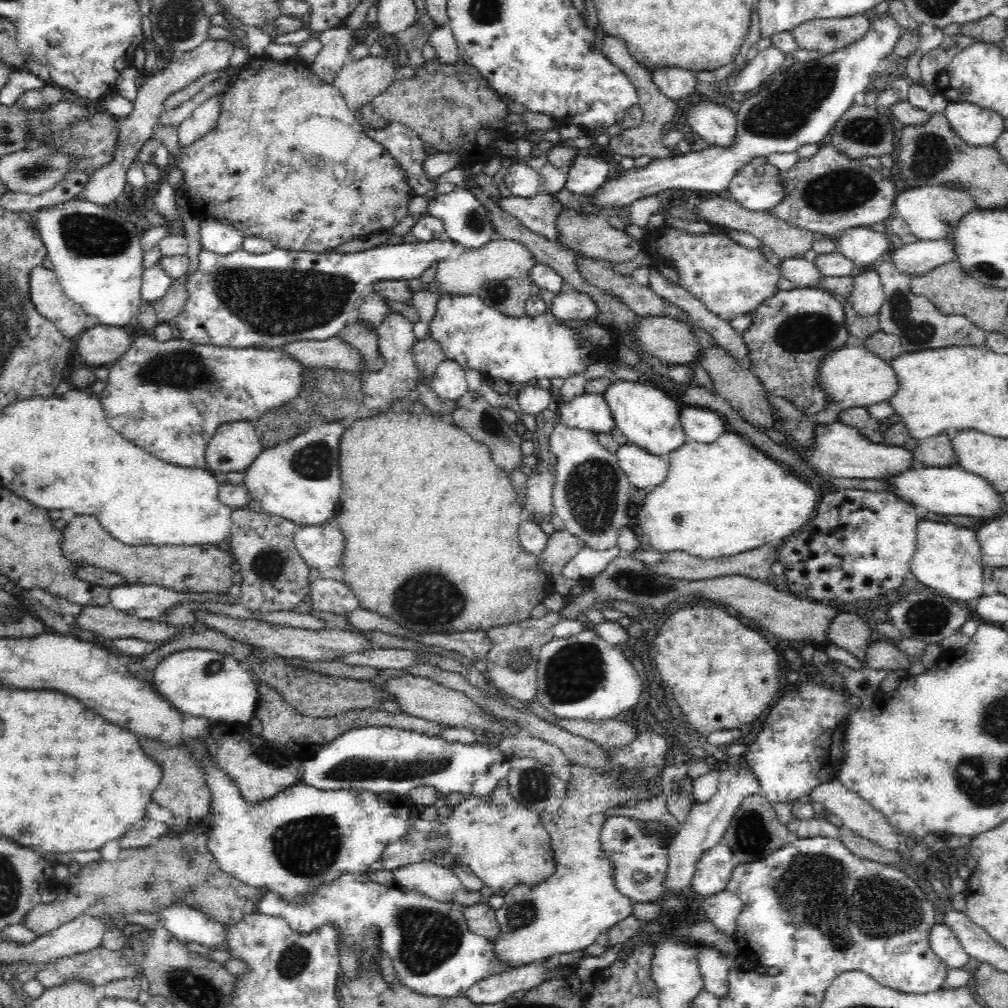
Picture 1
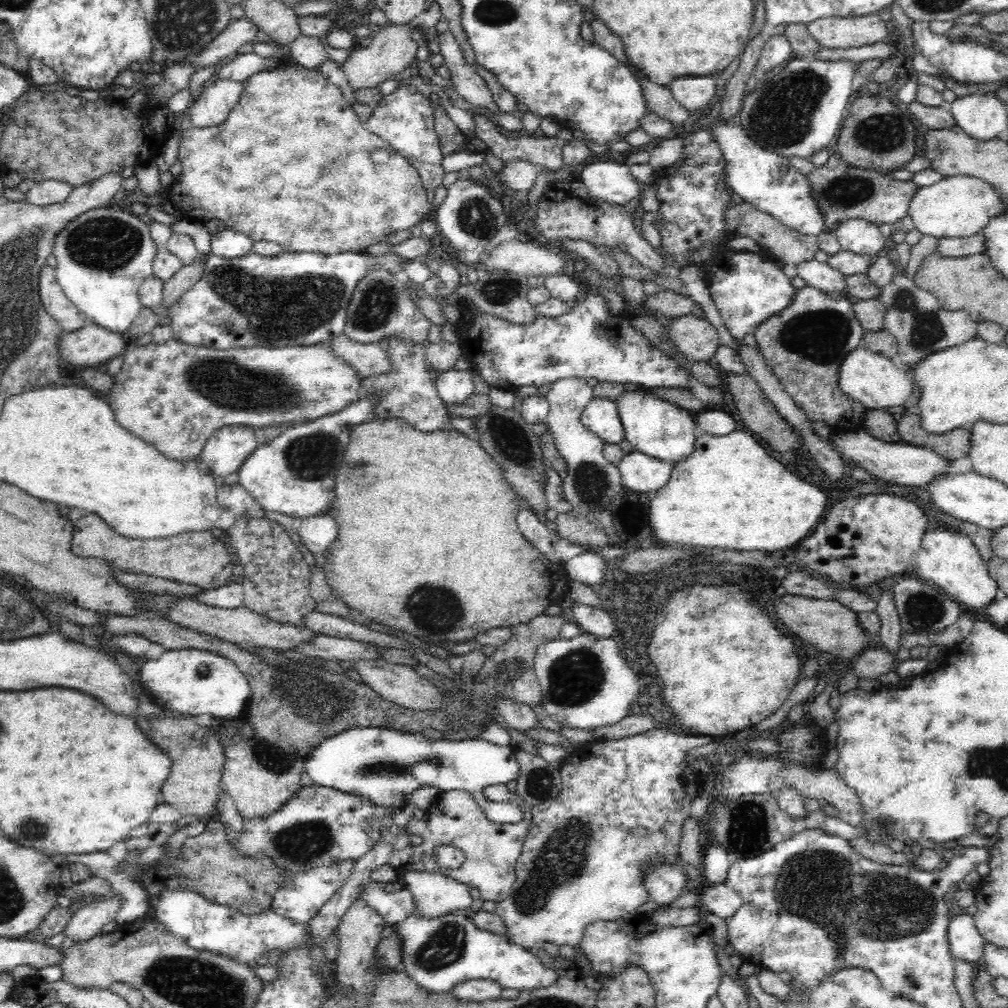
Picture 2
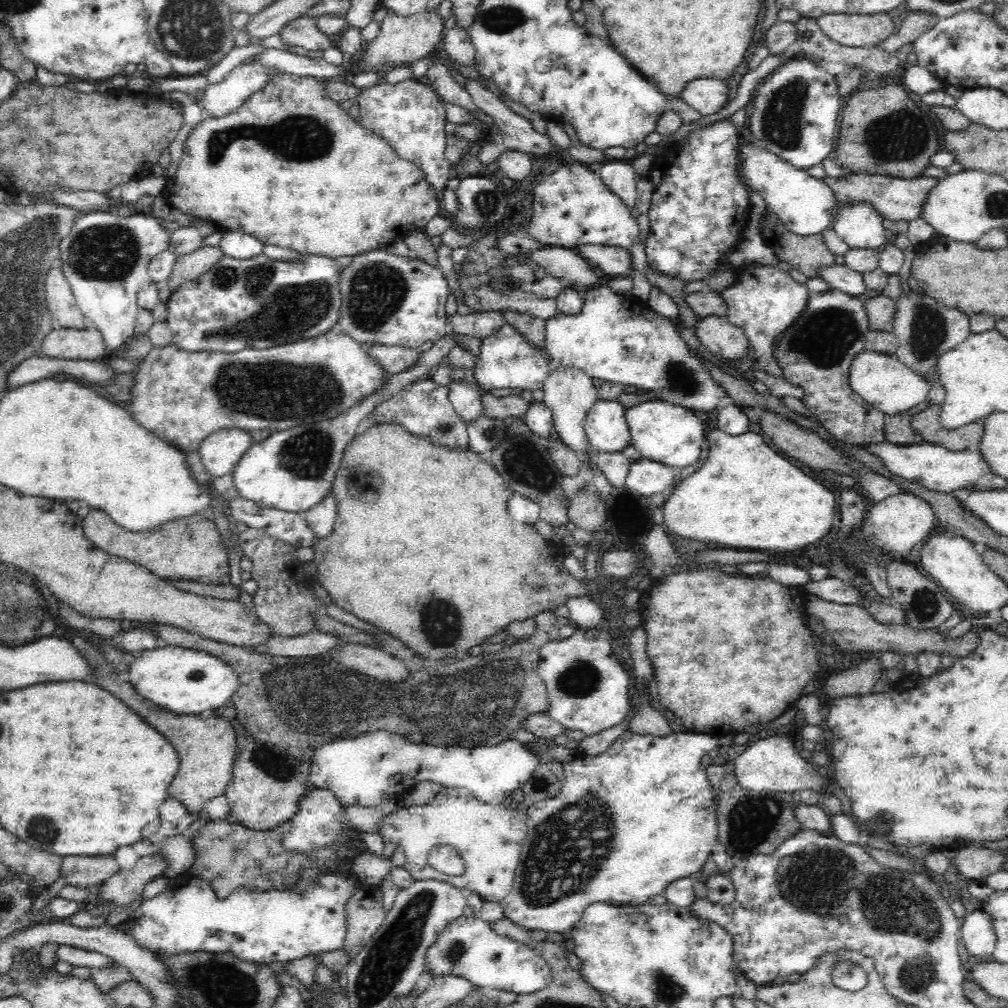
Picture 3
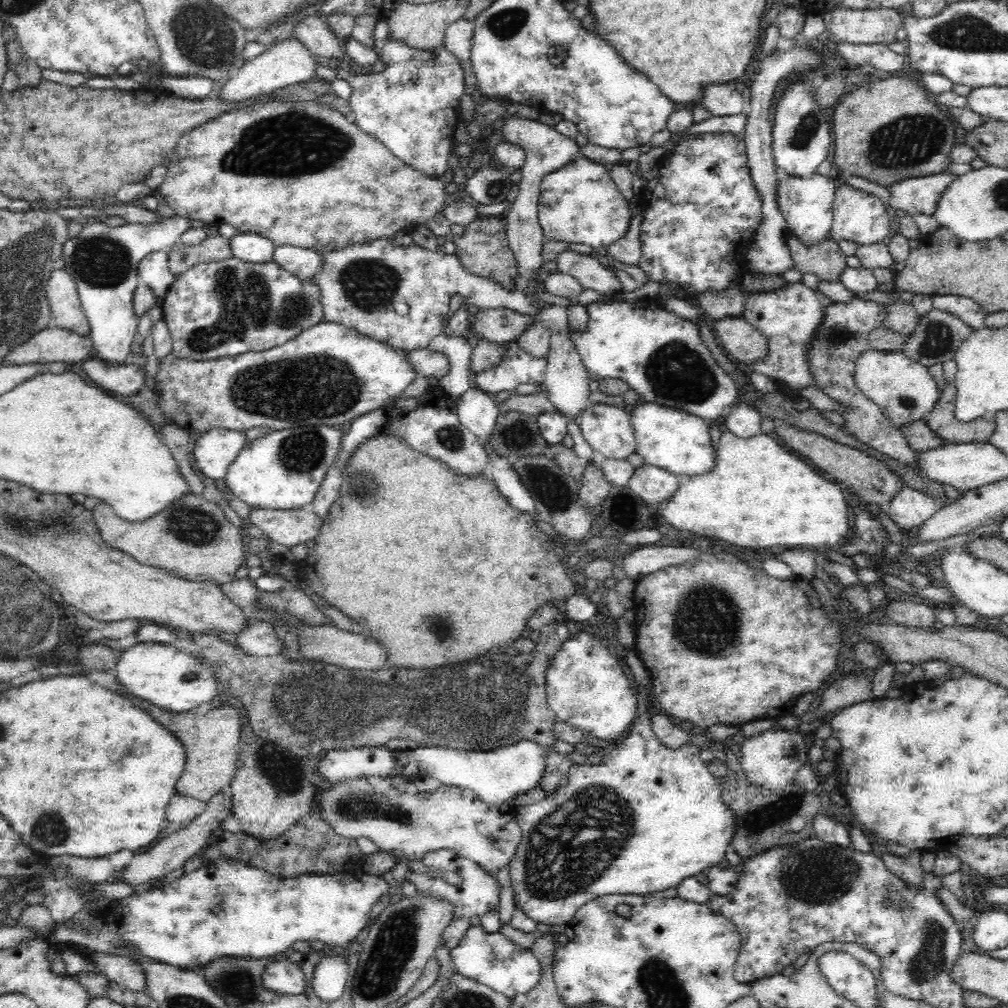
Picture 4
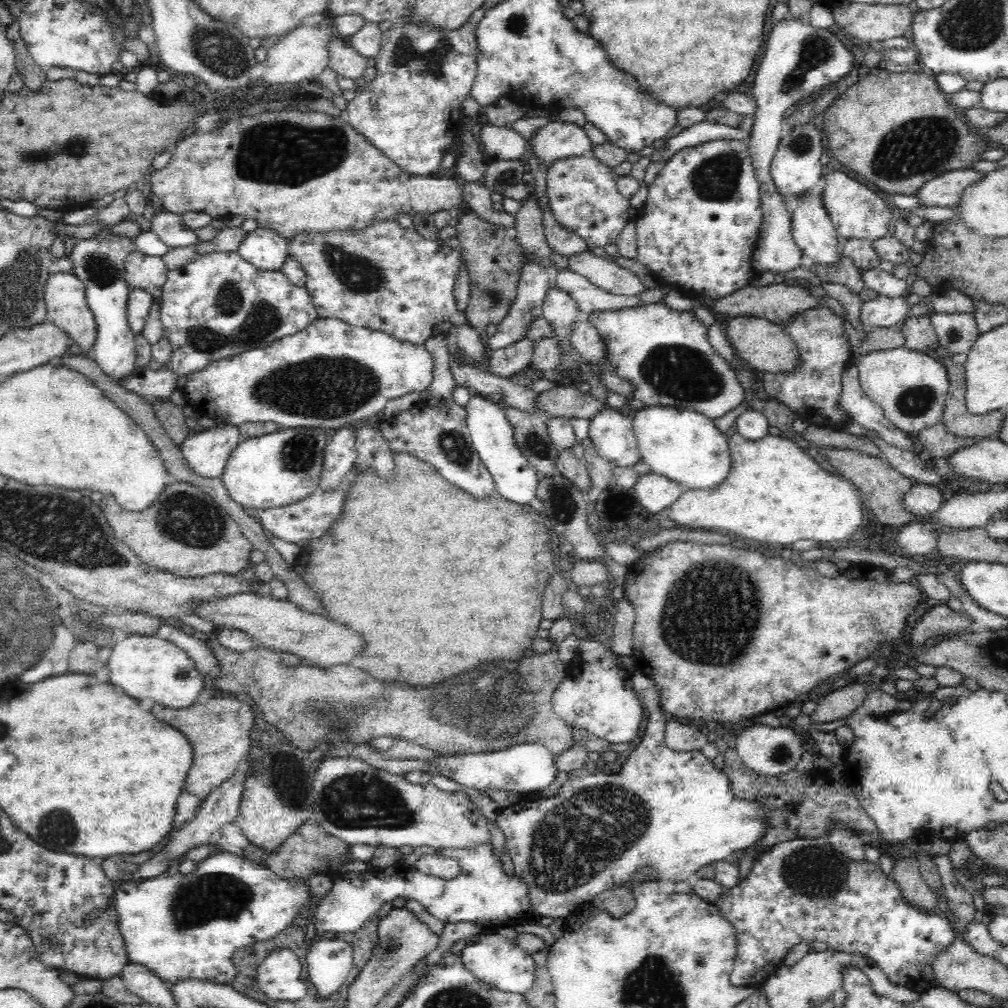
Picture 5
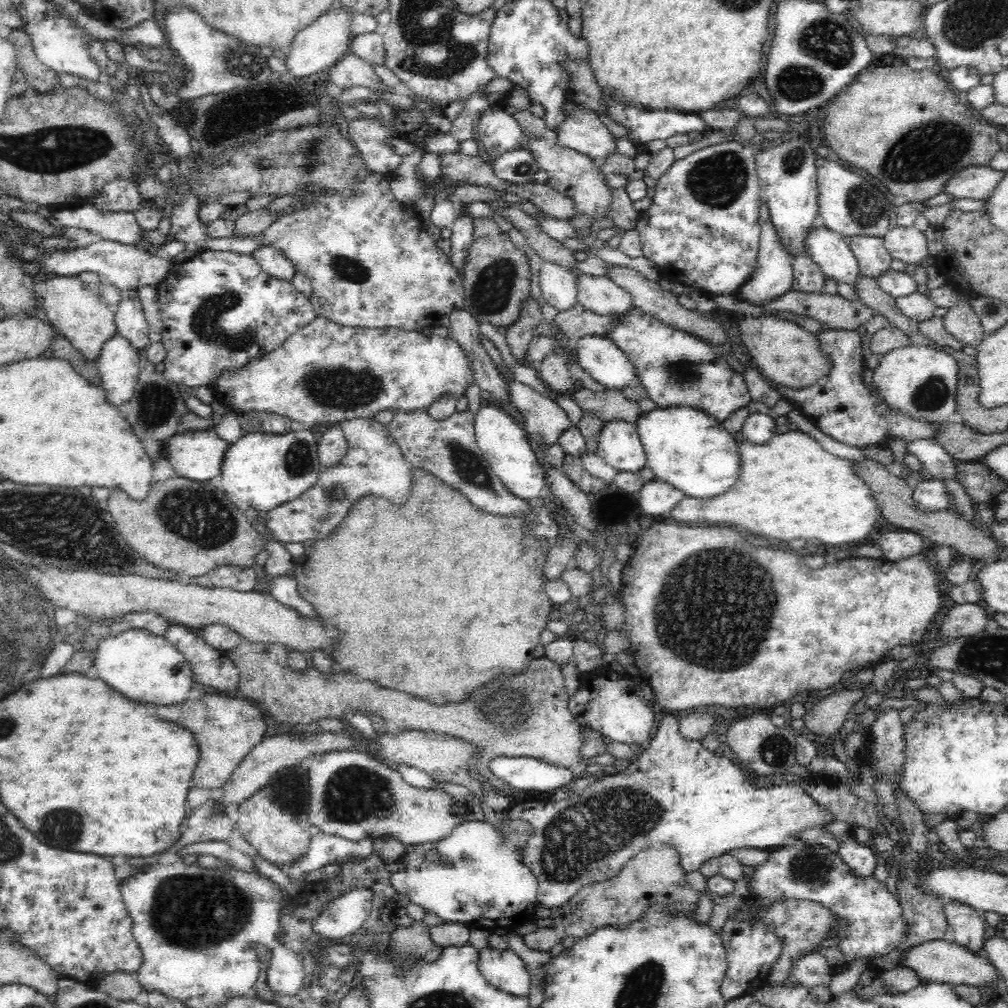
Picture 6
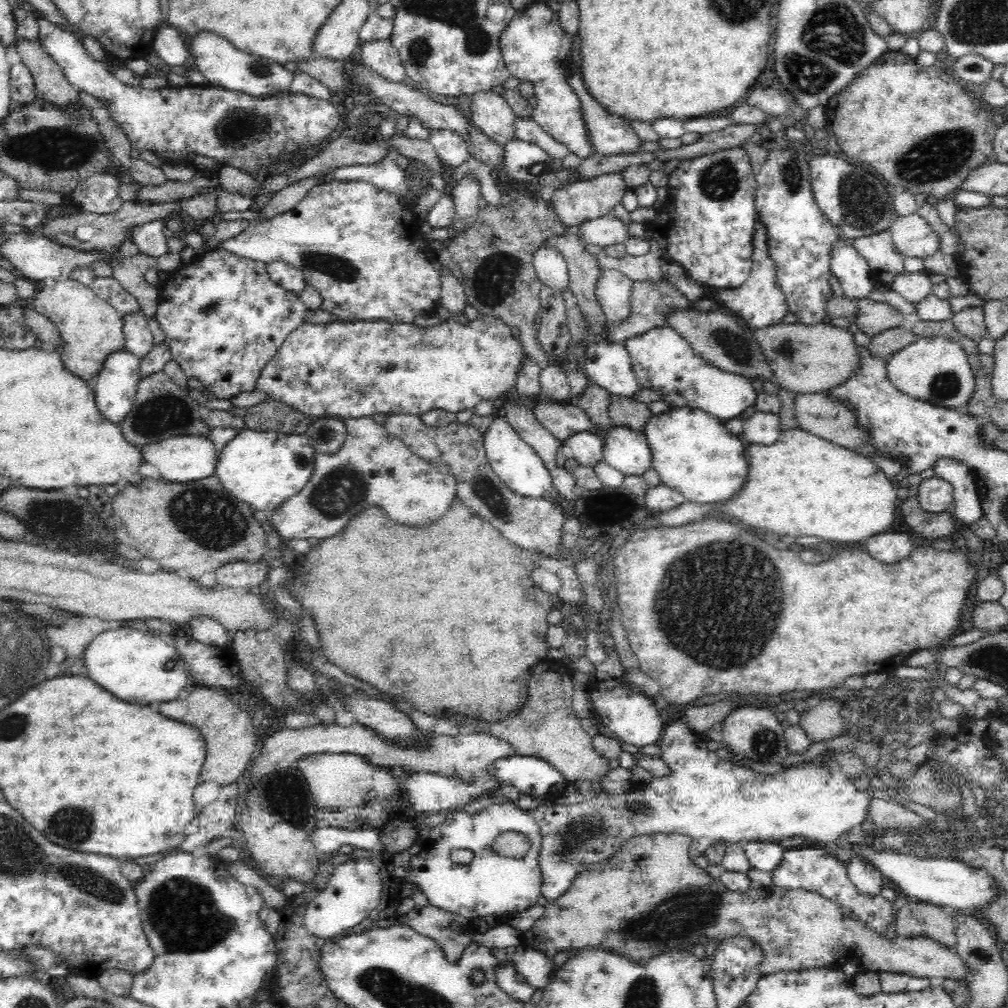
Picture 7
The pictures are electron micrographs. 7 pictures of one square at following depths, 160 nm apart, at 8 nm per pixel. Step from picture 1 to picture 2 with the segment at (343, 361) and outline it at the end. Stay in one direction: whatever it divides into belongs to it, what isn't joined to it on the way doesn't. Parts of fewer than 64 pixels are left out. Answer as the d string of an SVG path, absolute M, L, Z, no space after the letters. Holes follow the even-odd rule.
M342 334L327 343L334 355L354 368L359 378L384 374L390 368L390 359L386 349L378 343L358 343Z

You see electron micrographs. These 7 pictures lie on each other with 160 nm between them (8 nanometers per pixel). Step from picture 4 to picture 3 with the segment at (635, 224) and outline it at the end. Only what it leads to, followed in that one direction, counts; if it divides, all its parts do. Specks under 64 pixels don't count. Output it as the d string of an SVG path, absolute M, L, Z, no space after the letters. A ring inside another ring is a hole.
M582 244L573 248L587 262L594 262L603 272L604 279L624 277L630 270L630 254L627 248Z

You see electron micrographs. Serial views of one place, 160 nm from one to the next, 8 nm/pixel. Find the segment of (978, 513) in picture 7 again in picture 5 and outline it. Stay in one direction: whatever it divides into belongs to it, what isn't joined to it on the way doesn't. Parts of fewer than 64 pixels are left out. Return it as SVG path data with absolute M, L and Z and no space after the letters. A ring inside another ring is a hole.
M850 364L842 372L841 381L843 389L838 398L838 405L844 413L858 422L866 430L875 431L884 442L898 446L902 450L914 450L914 440L909 434L896 428L885 417L883 410L872 402L860 386L859 374L856 364Z

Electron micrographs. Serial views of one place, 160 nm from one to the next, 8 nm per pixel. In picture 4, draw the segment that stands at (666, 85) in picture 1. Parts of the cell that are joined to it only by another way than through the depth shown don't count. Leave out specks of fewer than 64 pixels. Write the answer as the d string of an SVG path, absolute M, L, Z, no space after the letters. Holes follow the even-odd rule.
M708 84L700 96L700 106L710 111L710 116L734 116L744 110L744 97L730 84Z

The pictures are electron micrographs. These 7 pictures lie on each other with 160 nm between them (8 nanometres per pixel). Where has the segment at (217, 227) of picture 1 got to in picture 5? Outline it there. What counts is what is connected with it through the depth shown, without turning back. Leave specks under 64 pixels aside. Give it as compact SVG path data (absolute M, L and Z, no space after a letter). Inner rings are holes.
M258 227L244 236L237 253L256 268L278 271L289 254L288 240L274 229Z

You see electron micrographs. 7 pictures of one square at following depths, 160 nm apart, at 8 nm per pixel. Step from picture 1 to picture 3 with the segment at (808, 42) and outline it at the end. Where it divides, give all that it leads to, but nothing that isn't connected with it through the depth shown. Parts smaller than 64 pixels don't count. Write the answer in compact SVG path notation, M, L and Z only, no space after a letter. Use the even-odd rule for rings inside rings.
M886 13L872 15L830 14L820 16L816 23L833 42L850 48L871 47L894 34L894 22Z

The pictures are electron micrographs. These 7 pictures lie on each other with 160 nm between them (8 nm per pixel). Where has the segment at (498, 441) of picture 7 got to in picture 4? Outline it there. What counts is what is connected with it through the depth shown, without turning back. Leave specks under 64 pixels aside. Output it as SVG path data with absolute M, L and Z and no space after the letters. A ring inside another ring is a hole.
M471 386L455 399L455 404L462 426L475 434L482 445L486 444L500 413L493 395ZM496 457L490 460L490 477L494 478L495 484L502 494L502 497L508 502L508 505L516 512L532 516L536 522L540 522L541 516L536 511L535 502L526 491L525 486L521 484L517 472L512 469L510 459Z

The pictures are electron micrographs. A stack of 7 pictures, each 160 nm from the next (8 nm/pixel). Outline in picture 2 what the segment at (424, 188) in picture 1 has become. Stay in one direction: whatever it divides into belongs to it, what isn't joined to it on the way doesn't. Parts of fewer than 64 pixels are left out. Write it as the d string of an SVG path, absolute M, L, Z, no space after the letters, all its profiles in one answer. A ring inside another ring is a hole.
M405 85L390 96L382 96L382 100L364 124L369 132L390 144L391 148L394 148L416 168L426 194L434 192L436 188L442 186L442 178L444 178L444 169L441 165L443 154L434 130L434 118L432 118L430 103L431 100L424 98L416 88Z

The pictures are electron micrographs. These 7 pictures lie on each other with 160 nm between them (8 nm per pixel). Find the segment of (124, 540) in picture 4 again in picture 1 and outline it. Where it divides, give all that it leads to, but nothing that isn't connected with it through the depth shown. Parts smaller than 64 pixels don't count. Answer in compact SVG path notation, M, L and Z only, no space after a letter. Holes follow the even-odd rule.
M77 515L62 528L61 550L66 559L73 563L106 569L109 573L124 577L126 584L130 585L153 584L176 592L212 593L216 595L225 595L228 588L233 585L232 564L235 562L234 557L231 552L220 550L219 546L214 544L202 544L202 546L128 546L110 537L109 532L102 527L98 519L92 516Z

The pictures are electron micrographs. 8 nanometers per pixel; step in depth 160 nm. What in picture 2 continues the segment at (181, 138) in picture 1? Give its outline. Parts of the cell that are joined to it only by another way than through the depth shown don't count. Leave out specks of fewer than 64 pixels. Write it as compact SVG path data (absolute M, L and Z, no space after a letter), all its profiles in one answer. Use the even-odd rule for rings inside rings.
M218 80L208 84L188 108L188 121L185 126L210 128L210 125L222 124L230 110L236 106L240 94L242 94L242 83Z

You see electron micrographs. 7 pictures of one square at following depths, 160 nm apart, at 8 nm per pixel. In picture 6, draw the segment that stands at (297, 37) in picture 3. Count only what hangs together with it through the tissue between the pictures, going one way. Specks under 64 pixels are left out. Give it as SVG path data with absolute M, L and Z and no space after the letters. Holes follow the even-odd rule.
M351 50L330 68L330 81L344 89L352 86L366 86L373 89L379 86L380 92L386 92L386 88L381 88L382 82L374 74L373 66L354 55Z

